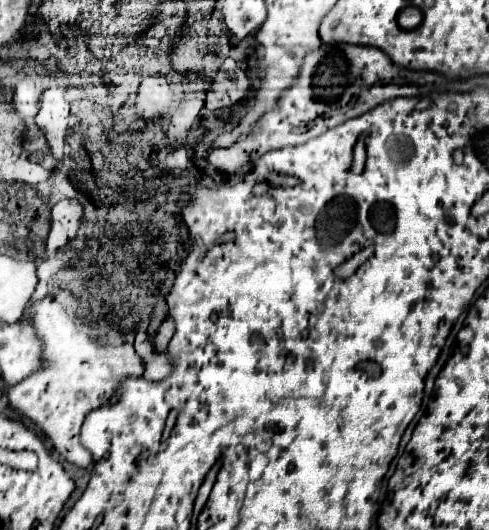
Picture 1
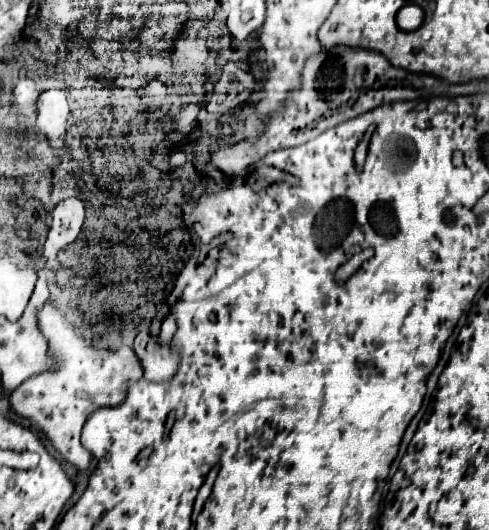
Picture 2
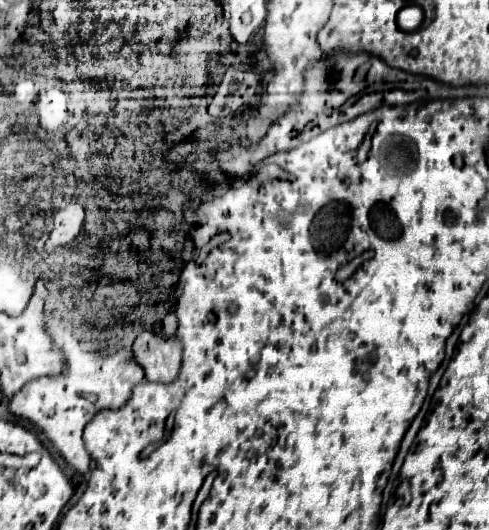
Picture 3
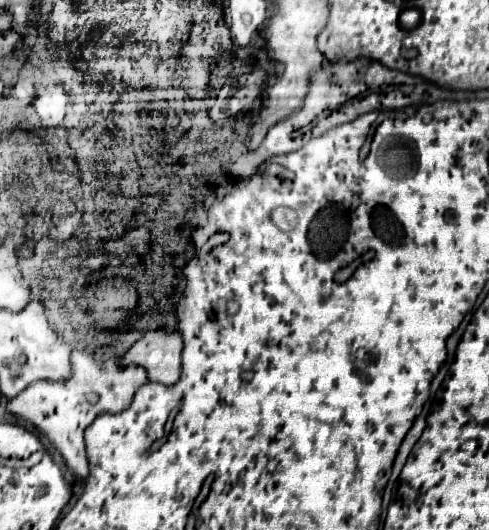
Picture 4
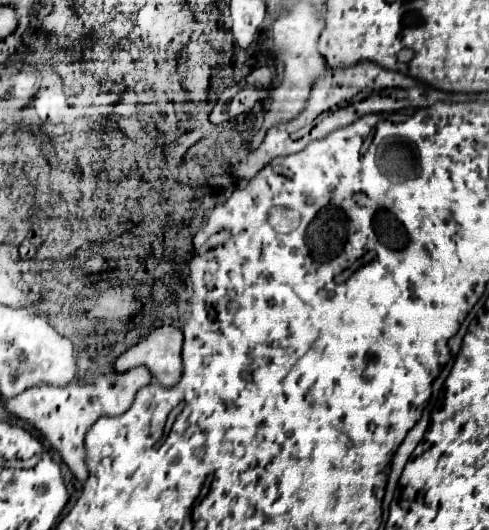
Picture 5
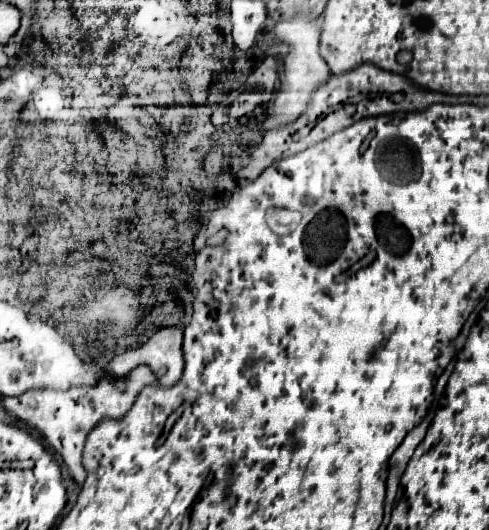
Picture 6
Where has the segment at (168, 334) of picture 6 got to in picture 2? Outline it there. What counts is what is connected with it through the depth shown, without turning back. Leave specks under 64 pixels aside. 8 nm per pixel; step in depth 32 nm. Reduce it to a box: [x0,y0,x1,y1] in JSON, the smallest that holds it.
[134,332,178,382]

